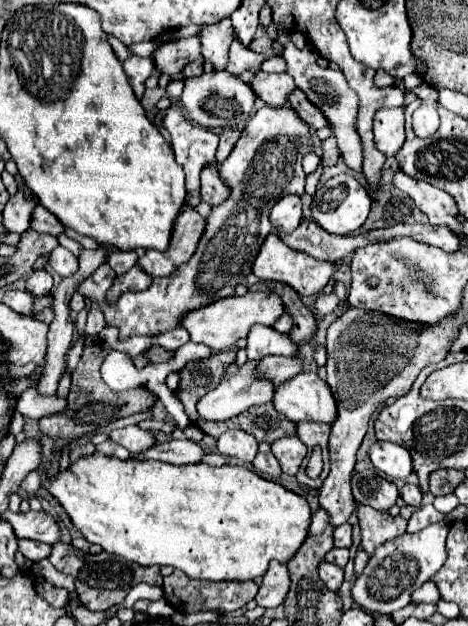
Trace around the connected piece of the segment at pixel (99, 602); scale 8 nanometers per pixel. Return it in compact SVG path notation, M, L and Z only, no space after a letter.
M57 542L53 546L53 550L49 554L49 562L59 572L75 578L75 592L87 610L109 610L111 606L121 604L125 600L127 592L139 582L147 582L153 586L163 584L163 576L159 572L159 566L143 568L143 566L129 562L117 554L109 554L109 552L89 554L89 552L77 550L73 544L65 544L65 542Z

